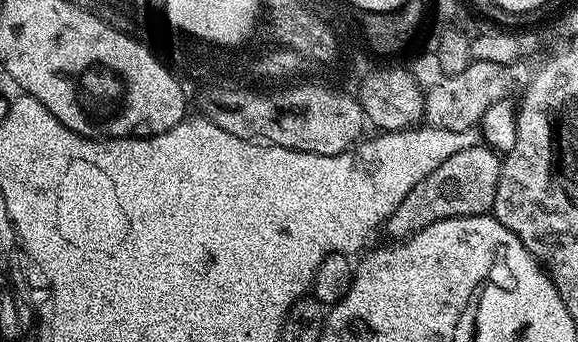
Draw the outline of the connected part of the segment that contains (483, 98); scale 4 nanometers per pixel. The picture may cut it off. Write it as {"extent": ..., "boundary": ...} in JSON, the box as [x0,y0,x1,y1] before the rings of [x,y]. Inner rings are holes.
{"extent":[410,54,504,131],"boundary":[[[417,54],[415,64],[410,64],[411,76],[423,91],[423,113],[426,122],[433,127],[444,127],[450,131],[472,130],[482,119],[485,109],[491,103],[504,98],[504,64],[485,61],[472,61],[461,73],[450,75],[441,69],[438,55]]]}

